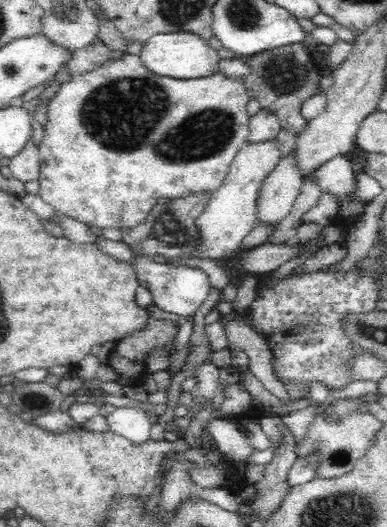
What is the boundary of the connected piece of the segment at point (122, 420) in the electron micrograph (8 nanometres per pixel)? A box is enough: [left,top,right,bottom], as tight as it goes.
[105,406,151,447]

